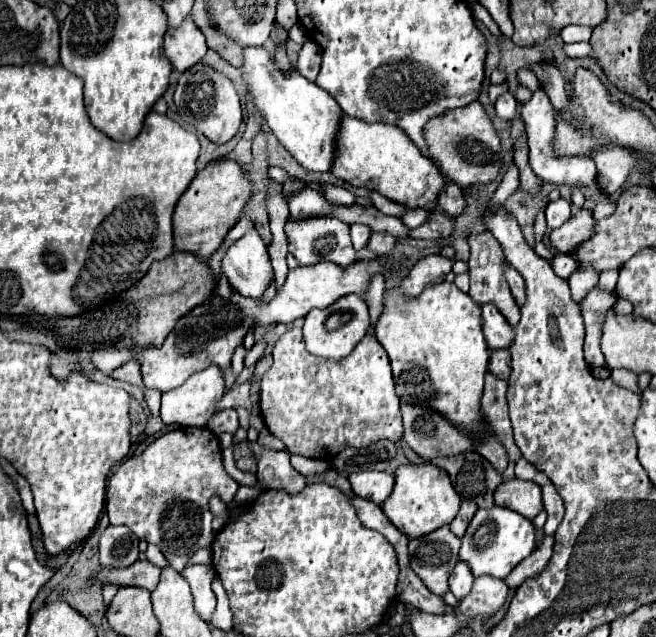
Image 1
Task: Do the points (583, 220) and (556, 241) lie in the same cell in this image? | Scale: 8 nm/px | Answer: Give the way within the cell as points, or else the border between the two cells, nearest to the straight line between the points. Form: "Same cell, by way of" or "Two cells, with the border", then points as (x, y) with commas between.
Same cell, by way of (568, 237), (559, 243)

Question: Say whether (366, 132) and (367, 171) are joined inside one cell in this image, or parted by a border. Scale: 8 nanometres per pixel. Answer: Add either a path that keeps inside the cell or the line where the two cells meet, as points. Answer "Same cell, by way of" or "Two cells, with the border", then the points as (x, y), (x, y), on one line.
Same cell, by way of (362, 163)

